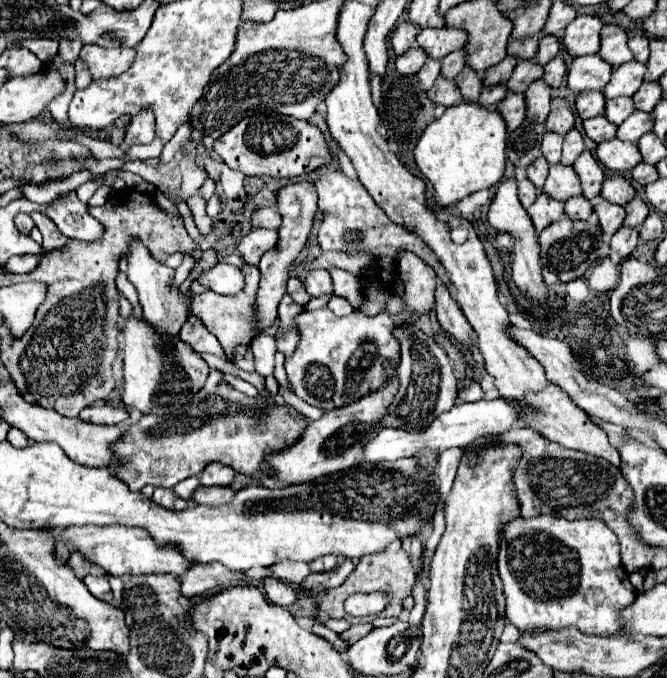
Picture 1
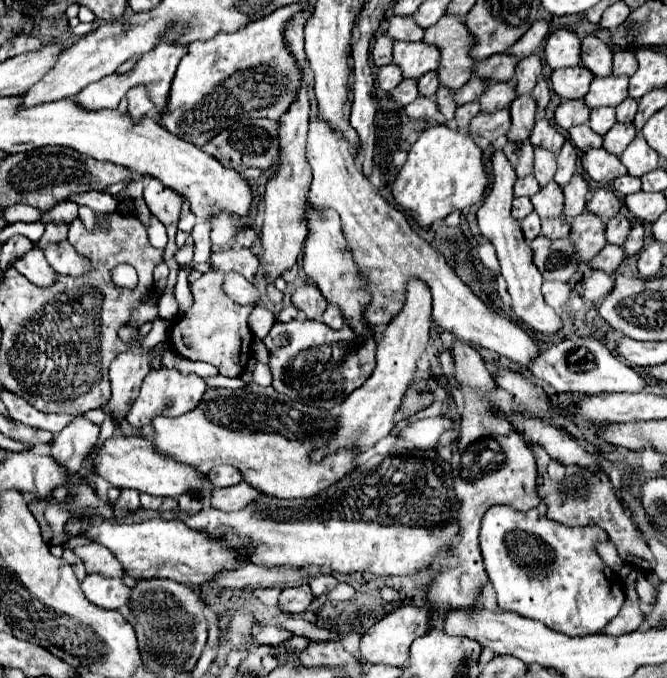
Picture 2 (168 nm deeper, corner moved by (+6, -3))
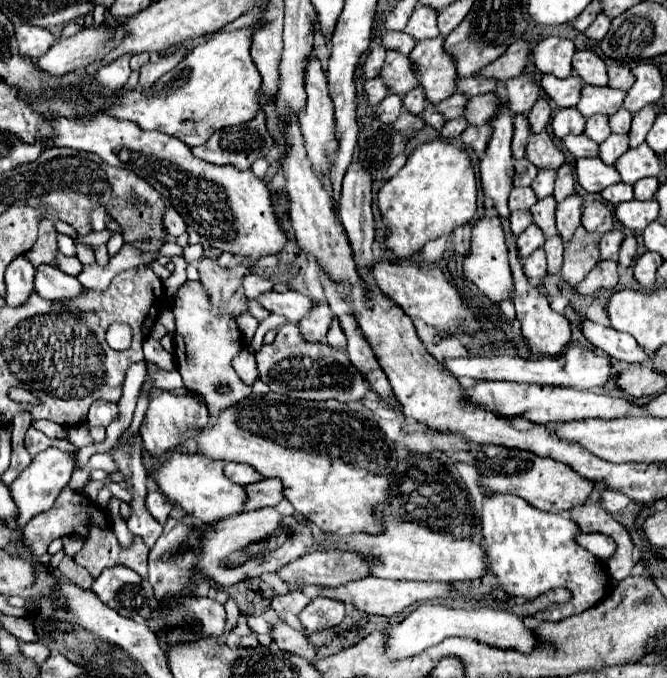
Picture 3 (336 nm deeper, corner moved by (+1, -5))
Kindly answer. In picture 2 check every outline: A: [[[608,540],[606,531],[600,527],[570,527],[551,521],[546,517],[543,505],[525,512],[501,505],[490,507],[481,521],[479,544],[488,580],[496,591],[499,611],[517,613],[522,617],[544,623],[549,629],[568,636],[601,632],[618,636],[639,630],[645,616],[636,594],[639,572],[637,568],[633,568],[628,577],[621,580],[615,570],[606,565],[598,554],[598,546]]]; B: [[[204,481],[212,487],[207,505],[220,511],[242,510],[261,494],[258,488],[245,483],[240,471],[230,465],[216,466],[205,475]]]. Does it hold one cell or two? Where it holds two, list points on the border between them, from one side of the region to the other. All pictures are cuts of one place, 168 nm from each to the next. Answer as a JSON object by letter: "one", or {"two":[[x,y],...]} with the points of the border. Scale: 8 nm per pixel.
{"A":{"two":[[623,580],[624,602],[617,615],[605,625],[603,631]]},"B":{"two":[[242,481],[229,486],[212,488]]}}

